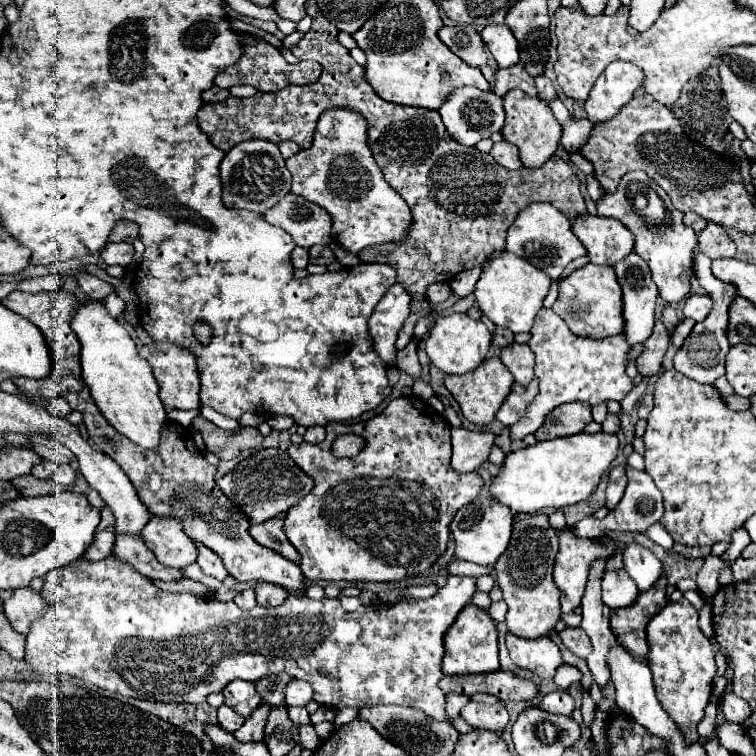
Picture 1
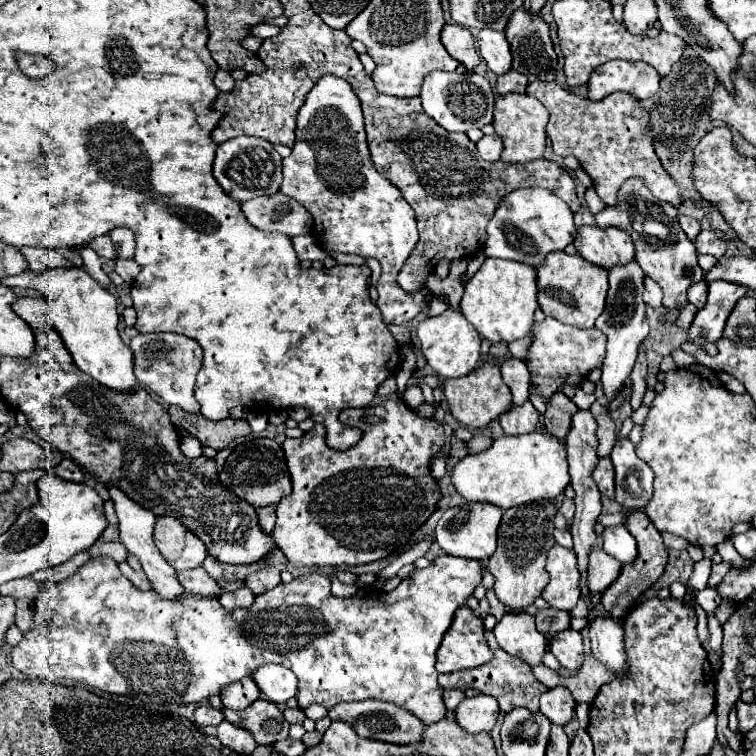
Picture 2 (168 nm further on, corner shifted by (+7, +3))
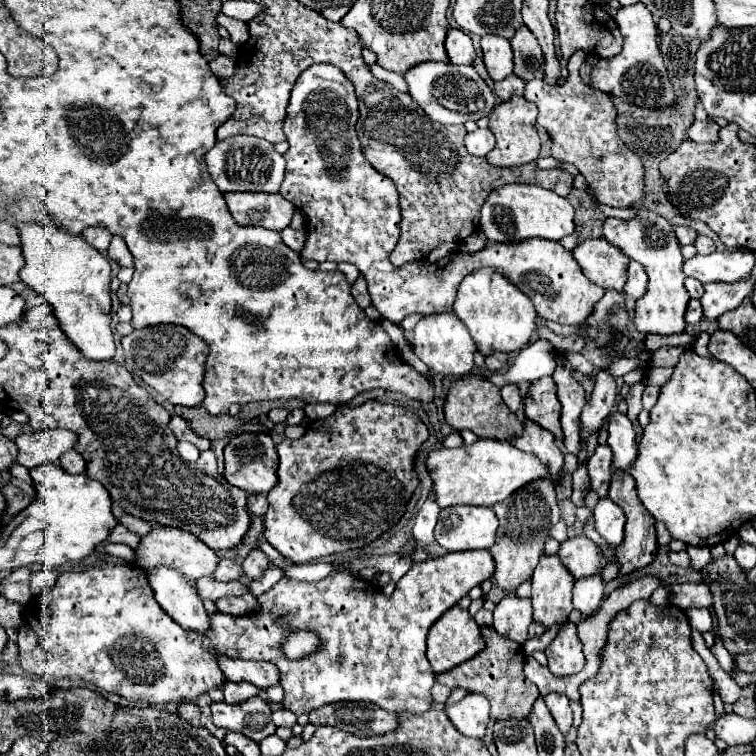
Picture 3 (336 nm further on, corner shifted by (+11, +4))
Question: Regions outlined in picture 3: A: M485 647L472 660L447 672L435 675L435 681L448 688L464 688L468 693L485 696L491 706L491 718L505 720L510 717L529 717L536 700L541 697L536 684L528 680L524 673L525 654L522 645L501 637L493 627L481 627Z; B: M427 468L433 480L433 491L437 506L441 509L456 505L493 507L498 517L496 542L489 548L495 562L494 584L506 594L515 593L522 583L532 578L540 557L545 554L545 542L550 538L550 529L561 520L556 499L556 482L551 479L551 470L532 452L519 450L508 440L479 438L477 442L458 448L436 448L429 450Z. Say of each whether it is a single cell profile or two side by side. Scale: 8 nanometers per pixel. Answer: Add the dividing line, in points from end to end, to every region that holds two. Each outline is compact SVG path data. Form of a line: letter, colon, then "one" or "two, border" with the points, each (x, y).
A: one
B: two, border (550, 479), (543, 478), (532, 481), (512, 492), (493, 507)

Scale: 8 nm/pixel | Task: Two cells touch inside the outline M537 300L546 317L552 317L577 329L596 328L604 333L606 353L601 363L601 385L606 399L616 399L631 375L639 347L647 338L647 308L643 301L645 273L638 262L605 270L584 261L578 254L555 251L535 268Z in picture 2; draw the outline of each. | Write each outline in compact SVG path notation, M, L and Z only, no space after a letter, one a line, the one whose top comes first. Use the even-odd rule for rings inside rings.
M555 251L535 268L537 300L546 317L552 317L577 329L595 328L595 321L604 311L609 289L608 270L584 261L578 254Z
M638 262L612 267L609 273L609 289L607 291L605 309L595 321L595 328L604 333L606 353L601 363L601 385L606 399L612 402L616 399L625 385L626 379L631 375L639 347L647 338L649 324L647 323L647 308L643 301L645 273Z

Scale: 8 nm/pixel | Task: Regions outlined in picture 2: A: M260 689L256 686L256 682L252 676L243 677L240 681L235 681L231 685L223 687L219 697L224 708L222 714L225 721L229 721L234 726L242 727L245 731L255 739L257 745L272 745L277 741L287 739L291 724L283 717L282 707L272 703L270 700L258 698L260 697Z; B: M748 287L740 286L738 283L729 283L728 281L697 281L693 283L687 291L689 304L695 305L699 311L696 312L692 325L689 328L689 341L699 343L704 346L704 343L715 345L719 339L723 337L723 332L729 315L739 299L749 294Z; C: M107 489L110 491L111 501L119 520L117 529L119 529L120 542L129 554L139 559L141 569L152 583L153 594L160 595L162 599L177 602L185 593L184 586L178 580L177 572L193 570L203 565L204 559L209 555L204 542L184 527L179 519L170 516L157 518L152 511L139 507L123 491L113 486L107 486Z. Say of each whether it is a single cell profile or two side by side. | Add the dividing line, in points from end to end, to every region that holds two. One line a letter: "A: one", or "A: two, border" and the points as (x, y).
A: two, border (258, 698), (241, 709), (224, 708)
B: two, border (708, 282), (706, 285), (705, 302), (698, 309)
C: two, border (157, 518), (152, 532), (153, 543), (176, 572)

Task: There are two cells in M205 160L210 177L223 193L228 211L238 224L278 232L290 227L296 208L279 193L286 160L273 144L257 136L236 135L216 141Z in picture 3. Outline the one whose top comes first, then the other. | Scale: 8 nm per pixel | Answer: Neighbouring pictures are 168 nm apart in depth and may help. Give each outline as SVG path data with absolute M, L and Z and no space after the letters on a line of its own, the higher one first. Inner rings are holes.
M236 135L216 141L216 145L205 156L208 173L218 190L223 194L235 192L279 193L286 171L286 160L276 151L274 145L257 136Z
M235 192L223 194L228 211L238 224L281 232L290 227L296 208L280 193Z

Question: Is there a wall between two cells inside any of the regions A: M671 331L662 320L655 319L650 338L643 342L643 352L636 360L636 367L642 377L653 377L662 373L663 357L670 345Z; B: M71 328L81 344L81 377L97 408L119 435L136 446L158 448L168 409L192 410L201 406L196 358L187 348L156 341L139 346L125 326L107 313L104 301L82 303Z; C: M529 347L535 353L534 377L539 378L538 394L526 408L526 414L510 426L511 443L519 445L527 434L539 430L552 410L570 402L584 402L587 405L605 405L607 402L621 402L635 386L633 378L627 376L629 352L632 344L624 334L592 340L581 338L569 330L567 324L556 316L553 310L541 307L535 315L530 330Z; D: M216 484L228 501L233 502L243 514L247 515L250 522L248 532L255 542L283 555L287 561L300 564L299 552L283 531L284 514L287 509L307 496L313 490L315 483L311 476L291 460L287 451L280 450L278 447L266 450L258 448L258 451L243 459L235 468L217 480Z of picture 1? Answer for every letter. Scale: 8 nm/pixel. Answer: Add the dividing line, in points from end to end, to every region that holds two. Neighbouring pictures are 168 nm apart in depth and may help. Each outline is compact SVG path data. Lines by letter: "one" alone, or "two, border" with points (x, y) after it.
A: one
B: two, border (139, 346), (138, 354), (151, 368), (152, 376), (158, 387), (158, 398), (167, 409)
C: one
D: two, border (283, 515), (276, 515), (260, 523), (250, 525)

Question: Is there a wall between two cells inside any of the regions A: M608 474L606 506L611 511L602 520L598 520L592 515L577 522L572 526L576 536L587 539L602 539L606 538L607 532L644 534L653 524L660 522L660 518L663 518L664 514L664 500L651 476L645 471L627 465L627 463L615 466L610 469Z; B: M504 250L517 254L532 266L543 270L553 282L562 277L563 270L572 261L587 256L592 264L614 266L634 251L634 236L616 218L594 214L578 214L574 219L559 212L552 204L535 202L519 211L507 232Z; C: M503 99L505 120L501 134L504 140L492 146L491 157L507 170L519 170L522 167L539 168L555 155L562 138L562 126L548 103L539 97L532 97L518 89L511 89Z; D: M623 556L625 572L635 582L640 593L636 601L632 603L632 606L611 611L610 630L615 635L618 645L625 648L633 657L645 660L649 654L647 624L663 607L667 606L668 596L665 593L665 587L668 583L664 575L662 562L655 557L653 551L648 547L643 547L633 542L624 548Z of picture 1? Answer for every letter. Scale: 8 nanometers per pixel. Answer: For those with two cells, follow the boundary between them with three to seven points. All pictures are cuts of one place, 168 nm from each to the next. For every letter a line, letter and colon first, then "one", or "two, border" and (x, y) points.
A: two, border (627, 465), (625, 469), (626, 488), (616, 506), (611, 510)
B: two, border (571, 219), (572, 233), (583, 246), (586, 254)
C: two, border (504, 140), (509, 141), (517, 149), (523, 166)
D: two, border (663, 574), (653, 587), (640, 592)

